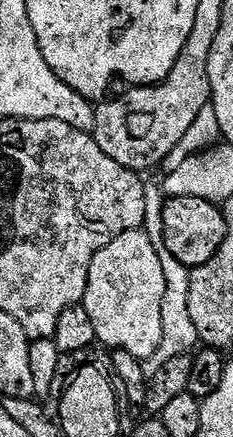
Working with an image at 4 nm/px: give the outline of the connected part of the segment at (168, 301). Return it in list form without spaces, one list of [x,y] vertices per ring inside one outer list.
[[[146,184],[145,198],[147,199],[147,215],[145,216],[144,231],[151,239],[151,243],[155,243],[155,247],[161,250],[161,261],[163,265],[163,274],[166,279],[166,295],[163,297],[162,309],[162,342],[159,343],[159,351],[155,351],[155,355],[151,355],[144,362],[145,376],[153,378],[162,372],[160,370],[164,365],[172,363],[176,357],[184,355],[188,349],[196,350],[199,340],[196,333],[195,324],[191,321],[190,308],[188,306],[188,283],[190,266],[179,263],[179,259],[175,259],[175,255],[171,255],[171,251],[165,248],[165,240],[163,239],[163,209],[165,207],[166,198],[163,196],[163,189],[160,184]]]

